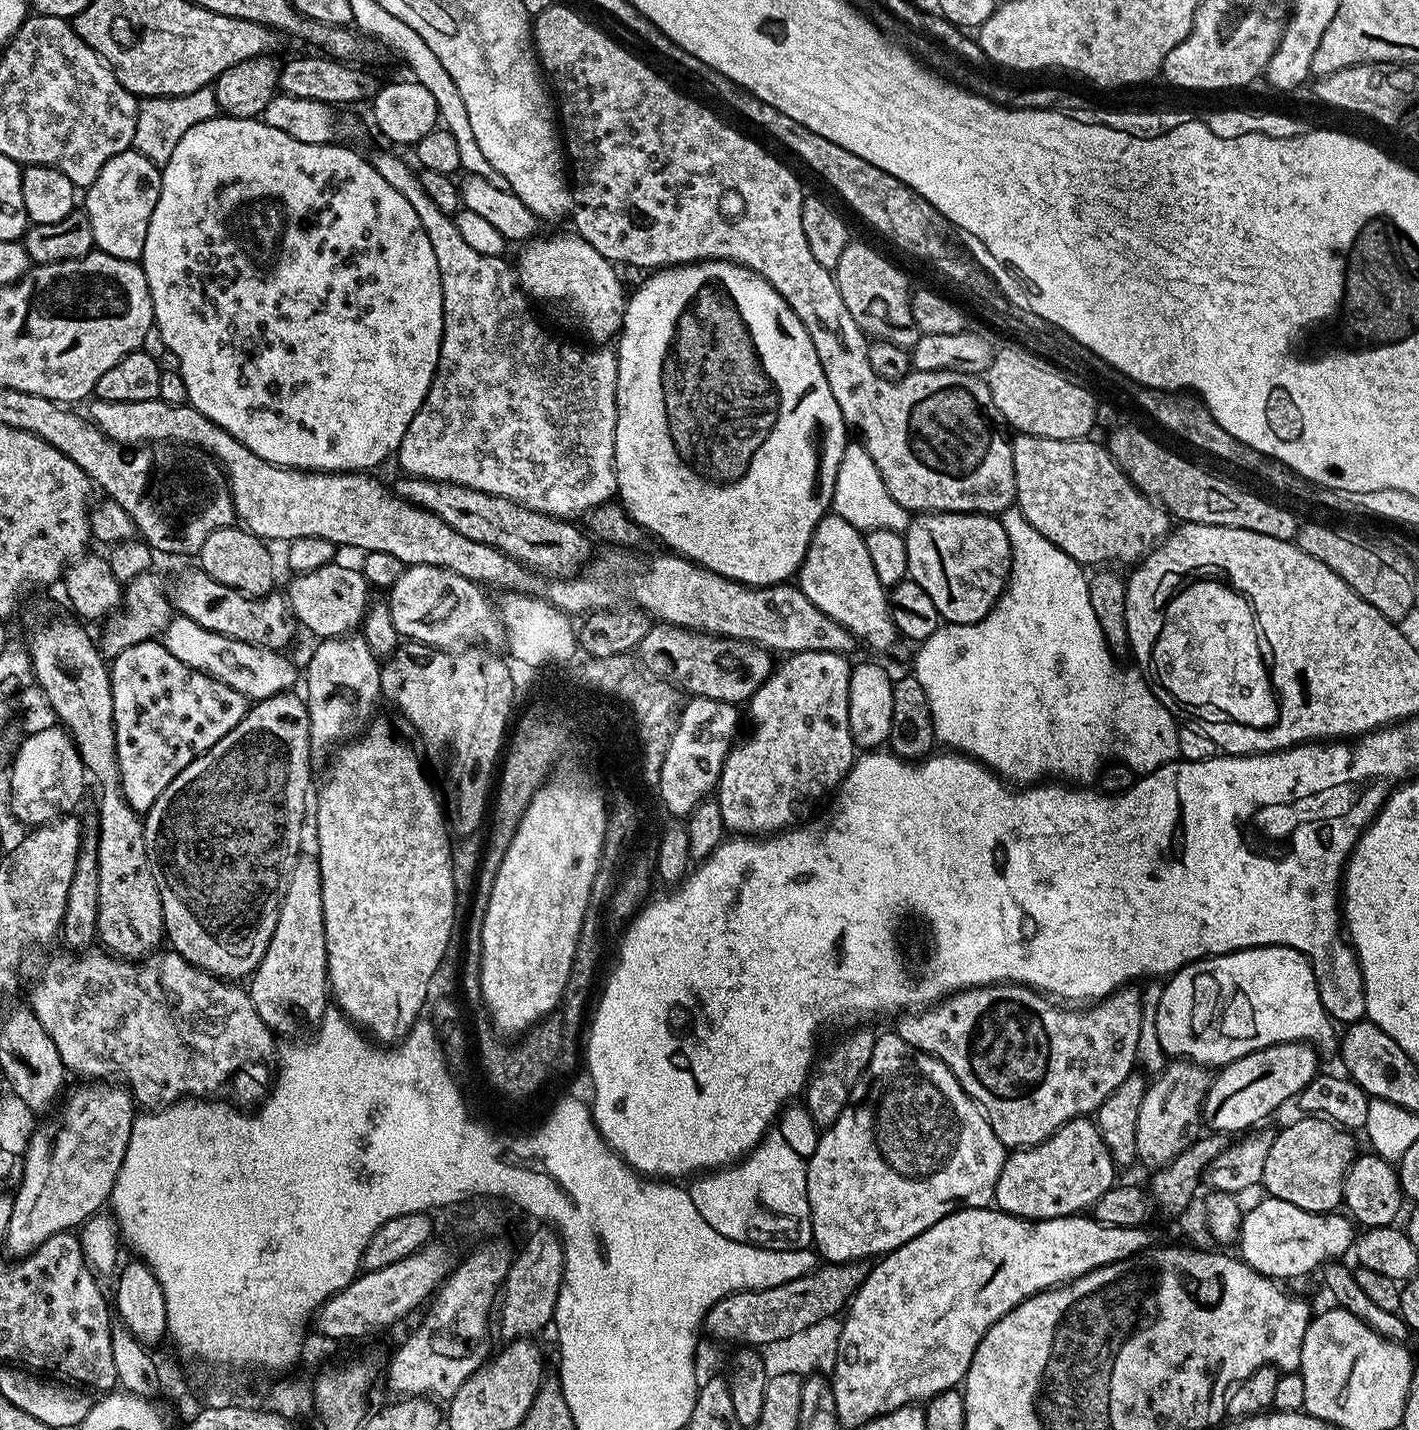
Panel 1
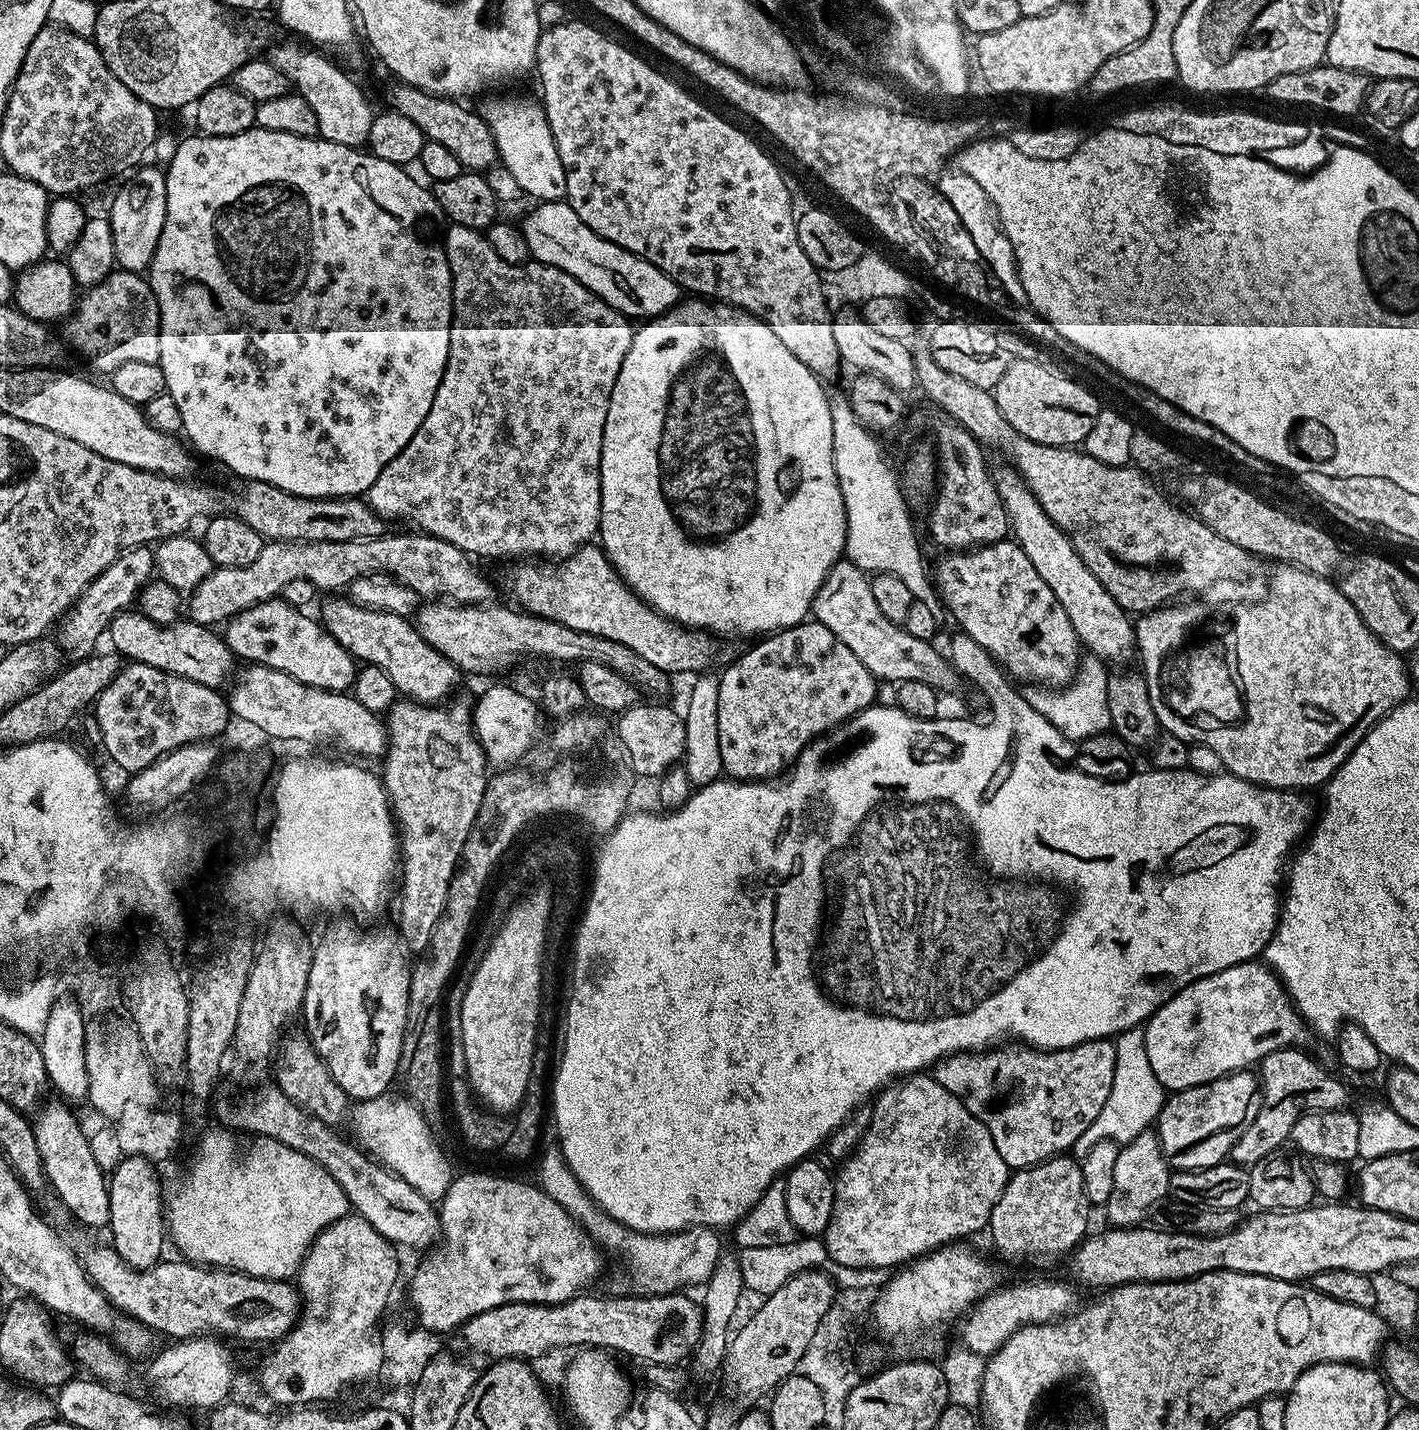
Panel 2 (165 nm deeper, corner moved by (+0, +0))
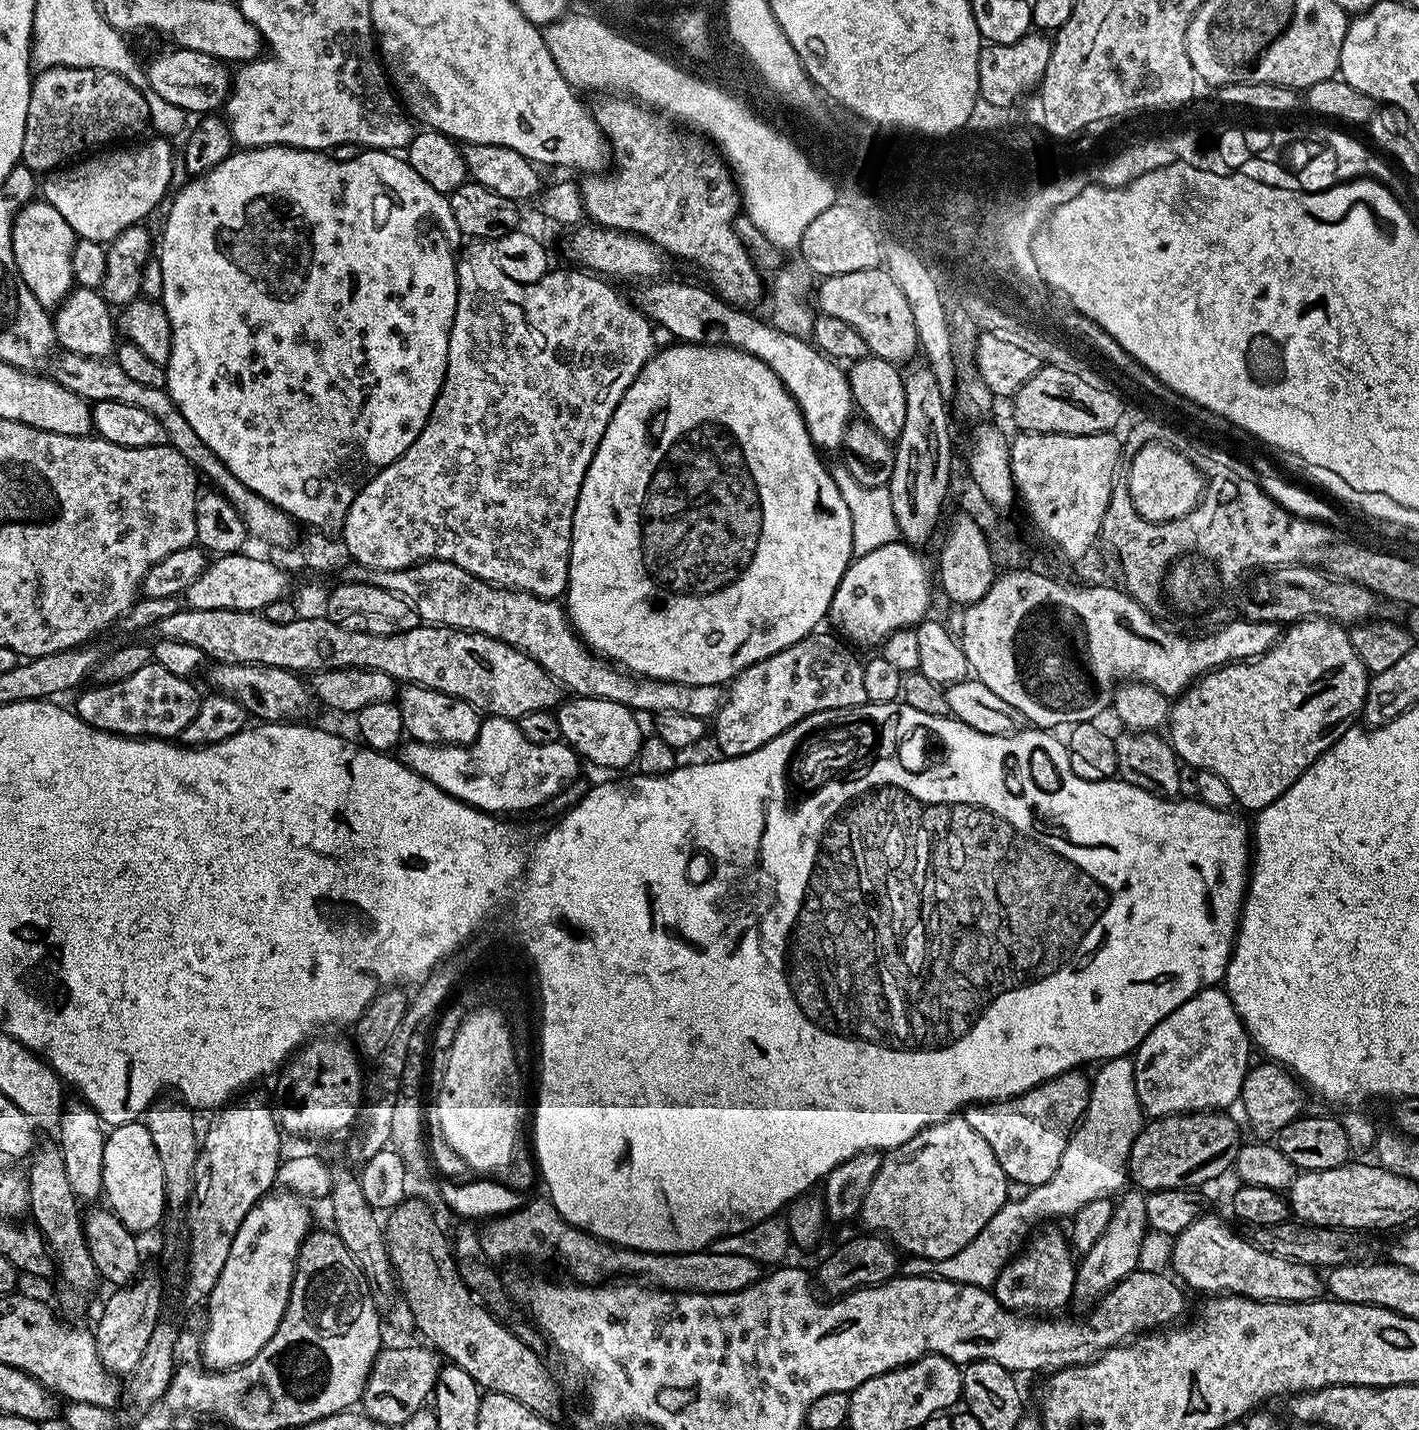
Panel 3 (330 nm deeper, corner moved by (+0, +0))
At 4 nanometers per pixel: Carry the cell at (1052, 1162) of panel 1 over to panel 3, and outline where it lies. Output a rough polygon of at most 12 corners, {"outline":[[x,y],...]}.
{"outline":[[1041,1227],[998,1274],[1017,1314],[1073,1303],[1077,1261],[1065,1233]]}

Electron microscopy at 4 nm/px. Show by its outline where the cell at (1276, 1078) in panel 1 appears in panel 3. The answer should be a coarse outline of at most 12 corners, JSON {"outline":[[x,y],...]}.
{"outline":[[1224,1110],[1152,1118],[1128,1159],[1145,1193],[1199,1189],[1236,1163]]}

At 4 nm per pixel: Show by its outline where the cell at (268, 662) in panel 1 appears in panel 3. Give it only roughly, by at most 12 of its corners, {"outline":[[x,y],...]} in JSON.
{"outline":[[487,717],[473,744],[409,739],[398,759],[471,808],[512,814],[582,772],[563,742],[536,745]]}

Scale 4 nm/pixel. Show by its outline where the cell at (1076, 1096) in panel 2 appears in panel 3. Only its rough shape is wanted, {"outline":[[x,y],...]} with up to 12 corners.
{"outline":[[1064,1072],[969,1104],[1013,1185],[1054,1178],[1092,1086]]}

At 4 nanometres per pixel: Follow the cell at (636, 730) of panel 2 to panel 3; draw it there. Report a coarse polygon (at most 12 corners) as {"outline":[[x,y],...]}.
{"outline":[[589,696],[555,713],[577,756],[619,770],[640,755],[637,713]]}

